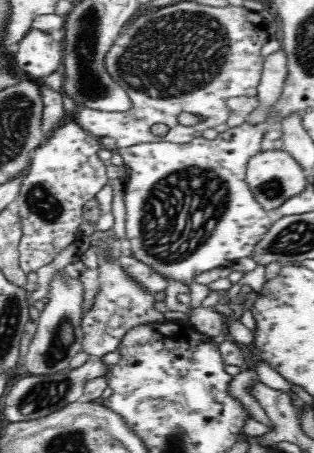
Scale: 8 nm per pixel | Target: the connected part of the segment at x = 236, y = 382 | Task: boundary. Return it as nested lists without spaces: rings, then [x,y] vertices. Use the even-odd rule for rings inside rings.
[[[247,367],[246,369],[242,369],[242,372],[239,374],[232,376],[231,380],[229,380],[229,386],[227,386],[227,390],[225,391],[227,391],[229,397],[233,397],[233,399],[243,405],[247,416],[255,418],[257,422],[261,422],[261,424],[269,427],[270,430],[274,430],[274,425],[267,416],[267,413],[263,411],[263,408],[259,406],[259,403],[251,395],[250,389],[257,380],[255,367]]]

